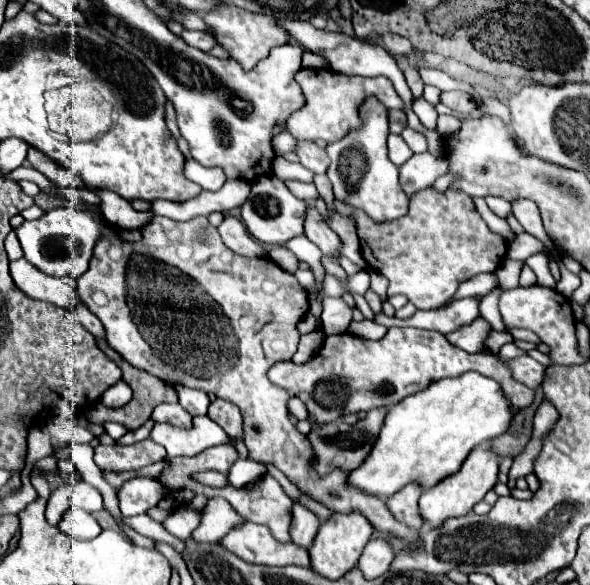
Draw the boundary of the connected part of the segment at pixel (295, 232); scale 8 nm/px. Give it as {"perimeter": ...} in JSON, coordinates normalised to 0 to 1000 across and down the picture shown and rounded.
{"perimeter":[[[442,301],[425,311],[425,332],[419,345],[408,352],[408,373],[419,383],[419,397],[425,407],[446,414],[446,417],[473,417],[483,421],[493,407],[514,403],[514,379],[520,369],[524,345],[500,338],[486,318],[466,304],[466,301]]]}

